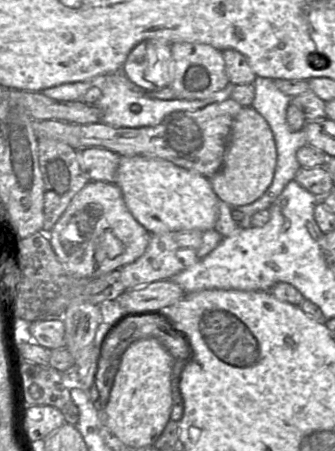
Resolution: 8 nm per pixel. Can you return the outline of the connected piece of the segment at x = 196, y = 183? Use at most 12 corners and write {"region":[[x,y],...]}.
{"region":[[121,156],[115,183],[151,234],[214,229],[208,178]]}

